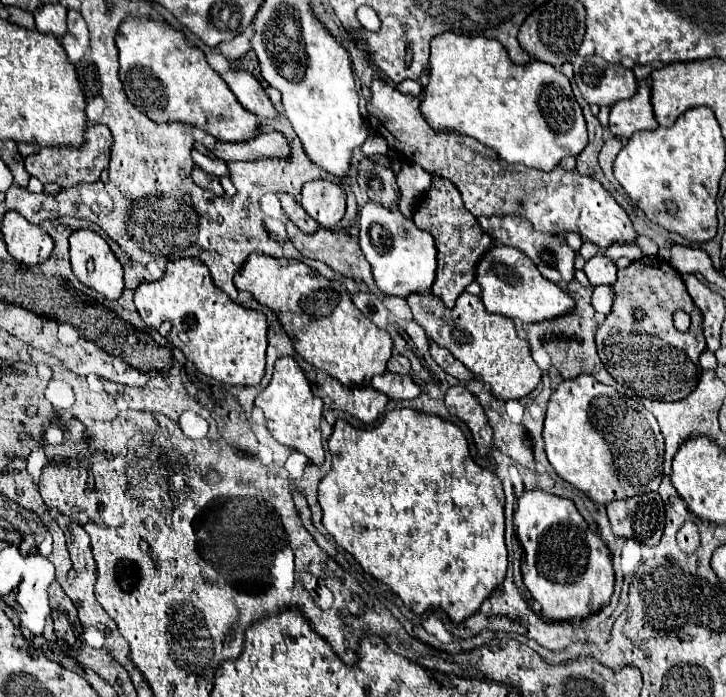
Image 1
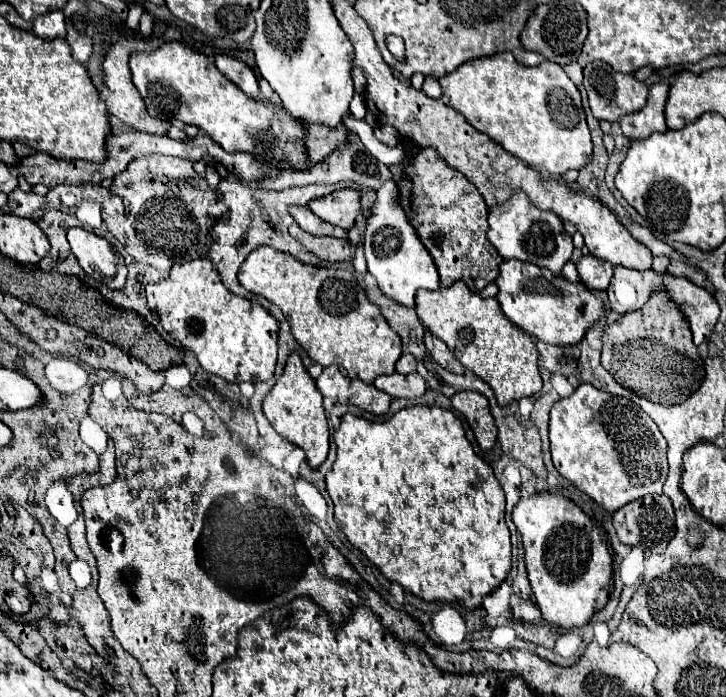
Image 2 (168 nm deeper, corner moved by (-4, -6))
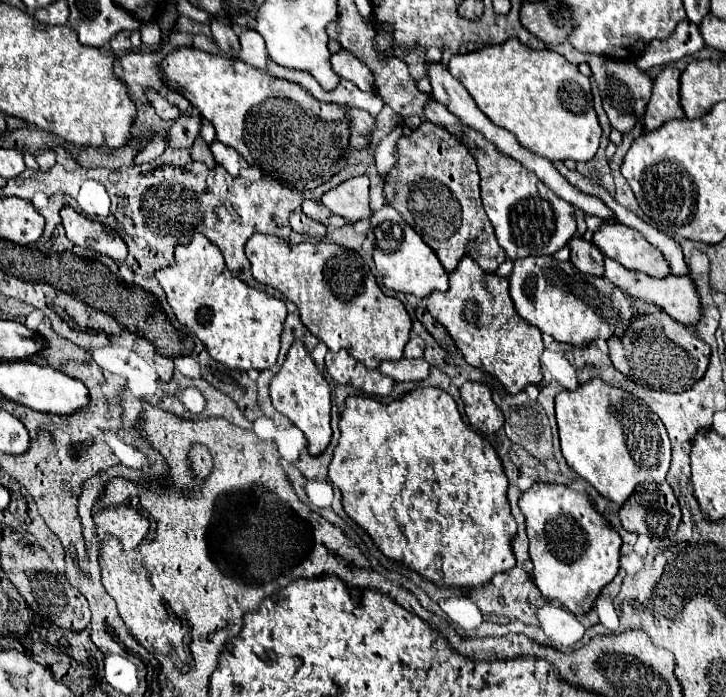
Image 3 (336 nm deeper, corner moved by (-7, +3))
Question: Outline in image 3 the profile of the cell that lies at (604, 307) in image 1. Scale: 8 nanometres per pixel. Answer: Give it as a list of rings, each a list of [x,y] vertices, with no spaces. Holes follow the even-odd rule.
[[[605,257],[605,277],[615,285],[615,287],[621,287],[623,291],[627,291],[629,295],[633,295],[633,299],[641,299],[641,301],[647,301],[647,303],[653,303],[661,309],[665,309],[665,313],[669,317],[673,317],[675,321],[683,323],[683,325],[693,325],[699,321],[701,317],[701,307],[699,307],[699,295],[697,295],[697,289],[691,281],[691,277],[675,277],[675,275],[669,275],[665,279],[653,279],[645,273],[637,273],[637,271],[629,271],[625,269],[623,265],[619,265],[617,261]]]

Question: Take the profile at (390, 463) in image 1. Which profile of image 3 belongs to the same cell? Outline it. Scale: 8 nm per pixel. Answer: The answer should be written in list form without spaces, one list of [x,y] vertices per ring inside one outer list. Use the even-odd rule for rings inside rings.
[[[419,387],[419,389],[409,391],[401,399],[391,401],[391,403],[379,403],[379,401],[365,397],[365,395],[351,395],[345,401],[345,411],[341,413],[339,429],[341,429],[341,439],[335,449],[333,459],[329,463],[329,477],[343,493],[343,507],[347,511],[347,515],[373,537],[375,545],[389,559],[405,563],[407,567],[415,569],[419,575],[423,575],[427,581],[431,581],[439,587],[479,587],[479,585],[489,583],[495,573],[509,571],[515,565],[511,541],[517,533],[517,523],[515,523],[515,517],[511,515],[511,509],[509,509],[507,477],[503,473],[501,459],[487,439],[483,439],[479,433],[475,433],[473,429],[469,429],[463,423],[459,411],[457,411],[457,403],[453,401],[453,397],[449,393],[445,393],[439,387]]]

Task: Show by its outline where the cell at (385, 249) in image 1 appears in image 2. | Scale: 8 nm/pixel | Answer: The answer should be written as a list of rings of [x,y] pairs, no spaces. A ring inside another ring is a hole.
[[[388,180],[378,190],[378,198],[372,206],[372,214],[366,218],[364,250],[366,250],[368,272],[378,280],[378,288],[390,300],[412,308],[414,294],[418,288],[426,288],[426,290],[440,288],[440,280],[432,256],[430,252],[426,252],[422,240],[418,240],[418,232],[414,232],[414,226],[410,224],[406,212],[398,204],[398,186],[394,180]]]

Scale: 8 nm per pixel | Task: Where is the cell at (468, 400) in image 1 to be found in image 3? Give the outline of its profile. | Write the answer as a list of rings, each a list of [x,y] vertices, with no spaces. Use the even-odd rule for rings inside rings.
[[[467,381],[461,387],[465,415],[481,433],[495,433],[503,427],[503,413],[491,399],[491,389],[485,383]]]

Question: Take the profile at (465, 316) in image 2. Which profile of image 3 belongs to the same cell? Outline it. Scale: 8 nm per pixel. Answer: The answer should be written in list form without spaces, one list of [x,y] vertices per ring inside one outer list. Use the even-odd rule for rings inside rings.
[[[463,257],[449,273],[449,291],[431,293],[429,313],[447,327],[457,349],[471,367],[495,375],[509,393],[519,393],[527,385],[539,385],[543,379],[539,357],[543,353],[541,331],[523,321],[509,297],[509,279],[483,271],[471,257]]]

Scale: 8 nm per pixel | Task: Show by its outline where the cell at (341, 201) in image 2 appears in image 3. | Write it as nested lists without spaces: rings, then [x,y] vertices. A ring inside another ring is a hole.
[[[351,177],[341,185],[327,191],[321,199],[325,207],[329,207],[335,215],[347,219],[347,223],[355,223],[359,219],[371,217],[369,207],[369,177]]]

